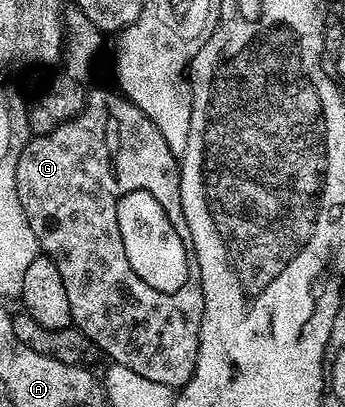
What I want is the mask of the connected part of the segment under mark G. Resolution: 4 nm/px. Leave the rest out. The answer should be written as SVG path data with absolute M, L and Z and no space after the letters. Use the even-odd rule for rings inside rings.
M96 89L87 94L84 110L80 112L74 119L70 119L66 123L62 123L62 127L58 127L54 131L50 131L41 137L33 136L28 142L28 146L22 151L22 155L18 159L18 167L16 168L16 186L18 187L18 203L22 203L22 211L26 215L26 223L30 223L30 231L34 231L34 239L38 246L39 252L45 257L49 257L54 265L58 267L58 272L62 277L62 284L66 287L66 296L70 303L70 315L72 316L71 324L80 332L88 336L89 342L93 346L96 345L109 358L109 362L121 365L122 367L130 367L130 371L138 371L138 375L142 375L142 379L150 379L154 383L162 383L169 387L183 387L185 383L194 375L194 367L196 366L196 356L198 355L198 347L200 346L200 328L202 327L202 315L204 314L204 300L202 299L202 279L200 272L188 273L184 275L184 281L180 285L180 289L174 291L166 291L166 289L158 289L152 285L152 289L148 287L148 281L136 271L136 267L132 265L130 257L128 257L128 249L124 243L122 235L122 222L118 217L120 211L120 199L126 197L130 193L138 191L138 193L146 193L148 197L152 197L156 203L160 203L162 199L170 199L174 195L180 195L180 187L160 187L160 185L180 185L180 183L158 183L154 179L150 179L150 185L143 185L140 189L140 179L138 175L132 171L132 177L126 173L126 183L120 183L120 187L116 187L110 169L108 169L108 149L106 149L106 137L104 131L108 131L110 121L120 121L120 125L134 129L140 135L140 143L144 145L144 151L164 151L166 147L166 139L162 139L162 131L158 131L158 127L154 127L154 123L144 114L141 109L128 100L127 97L119 92L111 93L108 89Z

